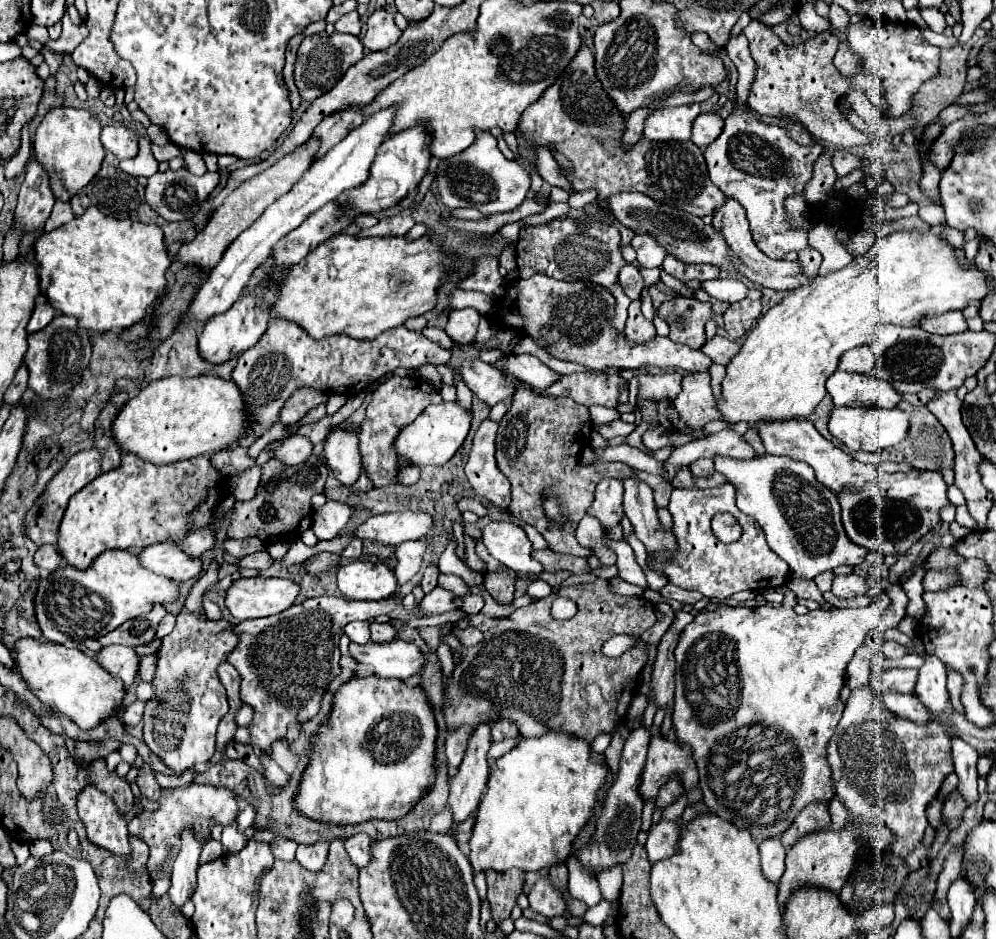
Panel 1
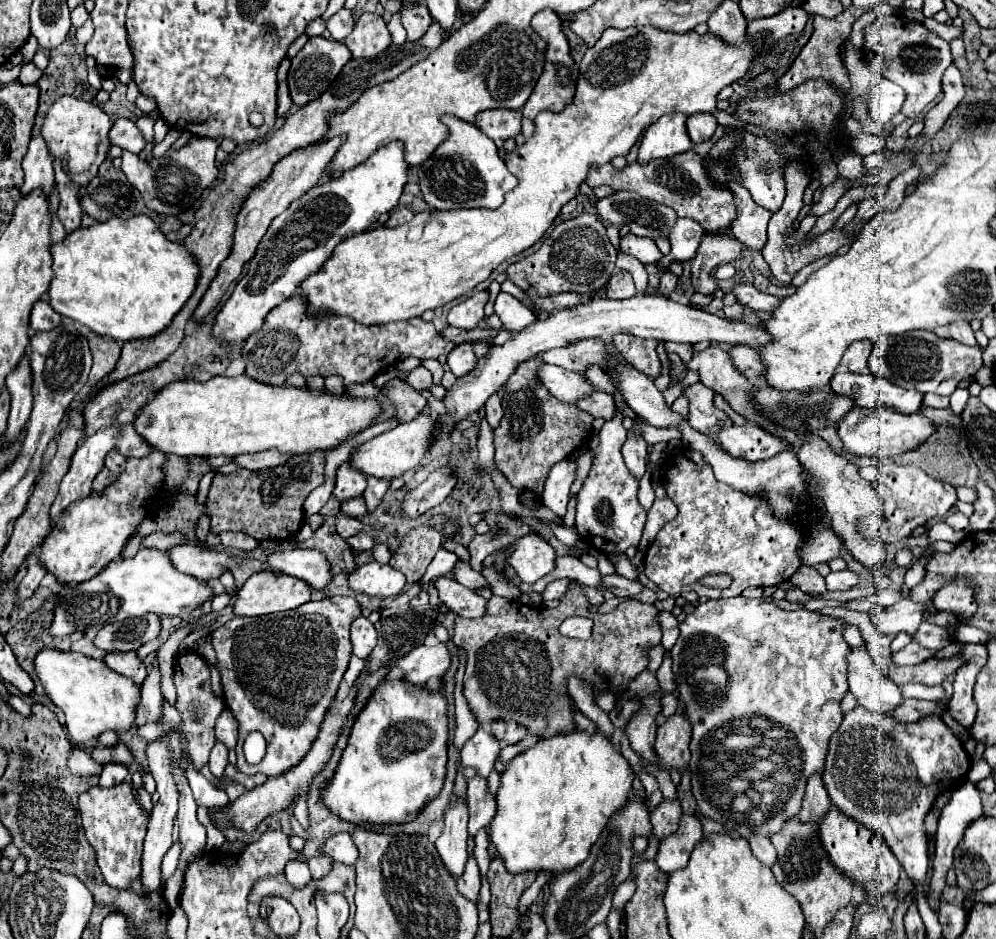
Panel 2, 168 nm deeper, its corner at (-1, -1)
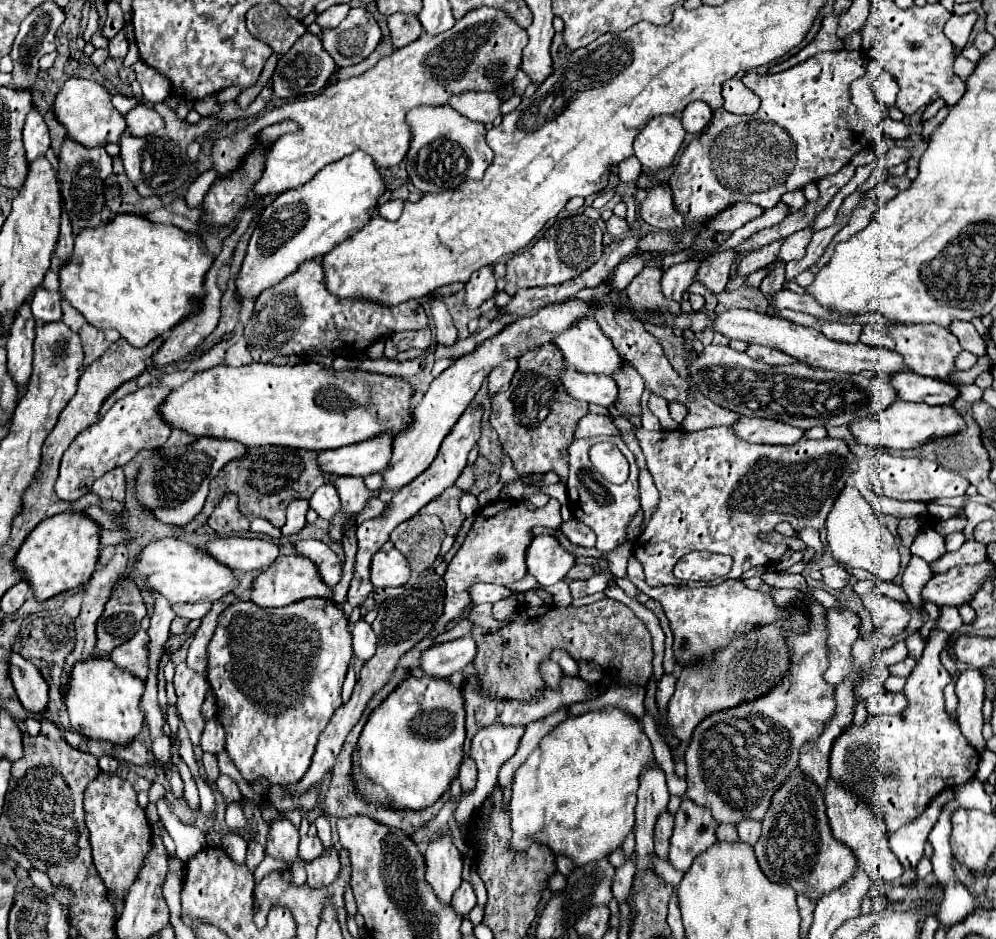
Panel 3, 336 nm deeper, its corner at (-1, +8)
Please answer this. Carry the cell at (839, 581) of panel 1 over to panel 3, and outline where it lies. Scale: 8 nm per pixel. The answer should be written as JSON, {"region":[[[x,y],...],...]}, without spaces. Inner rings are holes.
{"region":[[[834,564],[834,566],[828,566],[828,568],[822,568],[822,582],[828,586],[828,588],[834,588],[834,590],[842,590],[848,580],[850,580],[850,574],[846,572],[846,568],[842,568],[840,564]]]}

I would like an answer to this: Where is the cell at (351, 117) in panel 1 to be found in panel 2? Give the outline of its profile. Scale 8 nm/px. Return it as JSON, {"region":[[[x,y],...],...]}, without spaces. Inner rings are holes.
{"region":[[[338,135],[338,137],[332,137],[332,139],[320,139],[316,143],[310,143],[310,145],[302,147],[302,149],[292,151],[290,155],[286,155],[284,159],[280,159],[280,163],[276,163],[274,171],[268,175],[268,179],[256,191],[250,193],[248,203],[244,203],[244,209],[236,217],[236,231],[234,231],[232,253],[220,265],[218,275],[214,277],[214,281],[208,287],[206,295],[202,297],[202,301],[200,301],[200,305],[198,305],[198,309],[196,309],[196,313],[194,313],[192,319],[200,321],[204,315],[208,315],[220,303],[220,299],[226,293],[228,285],[242,273],[244,263],[248,263],[254,257],[256,247],[258,247],[260,239],[266,233],[266,227],[276,219],[276,215],[280,215],[282,211],[286,211],[286,207],[292,201],[300,199],[304,193],[308,193],[314,185],[318,185],[322,181],[324,171],[326,171],[328,163],[332,161],[332,155],[336,155],[336,151],[340,149],[340,143],[344,143],[344,135]]]}

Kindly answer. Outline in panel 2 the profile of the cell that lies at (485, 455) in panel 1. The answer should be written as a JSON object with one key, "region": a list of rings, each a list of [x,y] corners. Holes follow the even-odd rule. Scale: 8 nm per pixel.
{"region":[[[494,393],[486,405],[484,405],[484,411],[486,411],[486,421],[492,429],[496,429],[500,425],[500,419],[502,419],[502,405],[500,405],[500,395]]]}

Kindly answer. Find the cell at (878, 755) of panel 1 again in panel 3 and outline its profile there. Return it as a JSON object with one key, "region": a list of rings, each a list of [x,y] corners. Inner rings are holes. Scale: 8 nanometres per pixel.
{"region":[[[934,622],[924,654],[908,676],[904,688],[908,706],[902,714],[884,718],[868,716],[864,726],[850,726],[832,748],[832,778],[856,790],[860,798],[866,796],[866,802],[872,806],[878,806],[888,832],[918,818],[936,794],[944,788],[968,782],[978,768],[980,752],[960,734],[958,724],[944,708],[944,686],[952,678],[940,662],[940,652],[948,646],[948,640],[950,636]]]}

